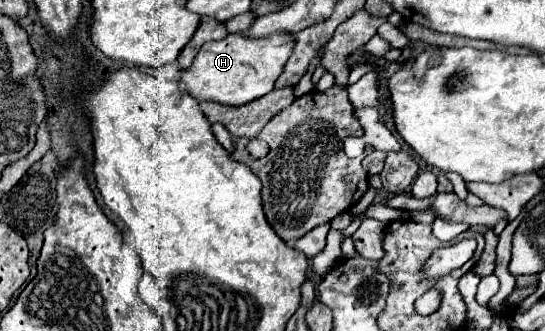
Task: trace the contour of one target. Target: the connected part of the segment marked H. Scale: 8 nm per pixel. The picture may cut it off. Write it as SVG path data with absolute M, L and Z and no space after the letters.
M228 34L224 40L206 42L196 54L192 66L182 70L180 82L196 100L212 100L224 106L248 104L274 90L274 82L292 54L292 40L292 34L272 34L268 38Z

